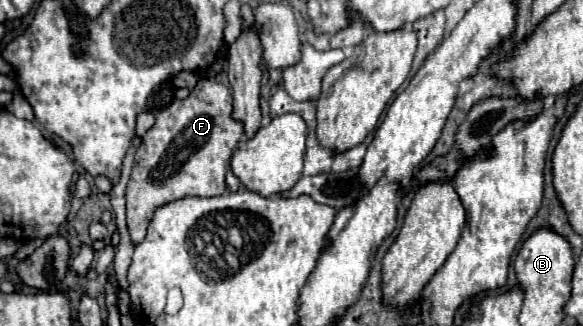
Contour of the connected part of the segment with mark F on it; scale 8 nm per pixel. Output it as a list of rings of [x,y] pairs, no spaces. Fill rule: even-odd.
[[[200,79],[190,95],[156,115],[154,127],[142,137],[126,187],[126,221],[134,245],[144,241],[156,207],[186,197],[216,197],[226,191],[224,175],[234,147],[244,137],[242,121],[232,117],[232,93],[226,85]]]

